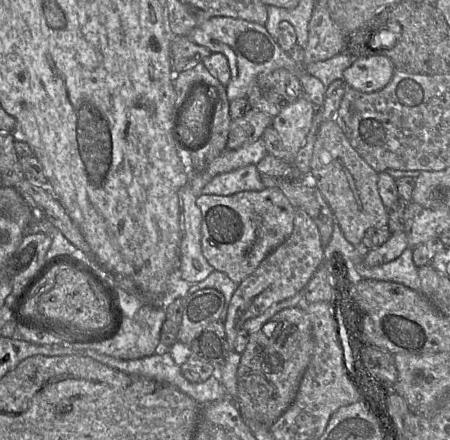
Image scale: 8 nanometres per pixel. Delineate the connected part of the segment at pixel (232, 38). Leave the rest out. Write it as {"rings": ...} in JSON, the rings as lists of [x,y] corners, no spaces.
{"rings":[[[216,16],[195,27],[187,37],[194,43],[208,48],[212,53],[222,53],[227,58],[231,77],[226,85],[226,92],[230,102],[247,98],[248,91],[259,74],[278,68],[287,69],[299,79],[303,95],[317,108],[321,107],[324,102],[326,86],[316,77],[310,75],[302,63],[295,62],[289,52],[281,49],[264,25],[242,19]]]}

